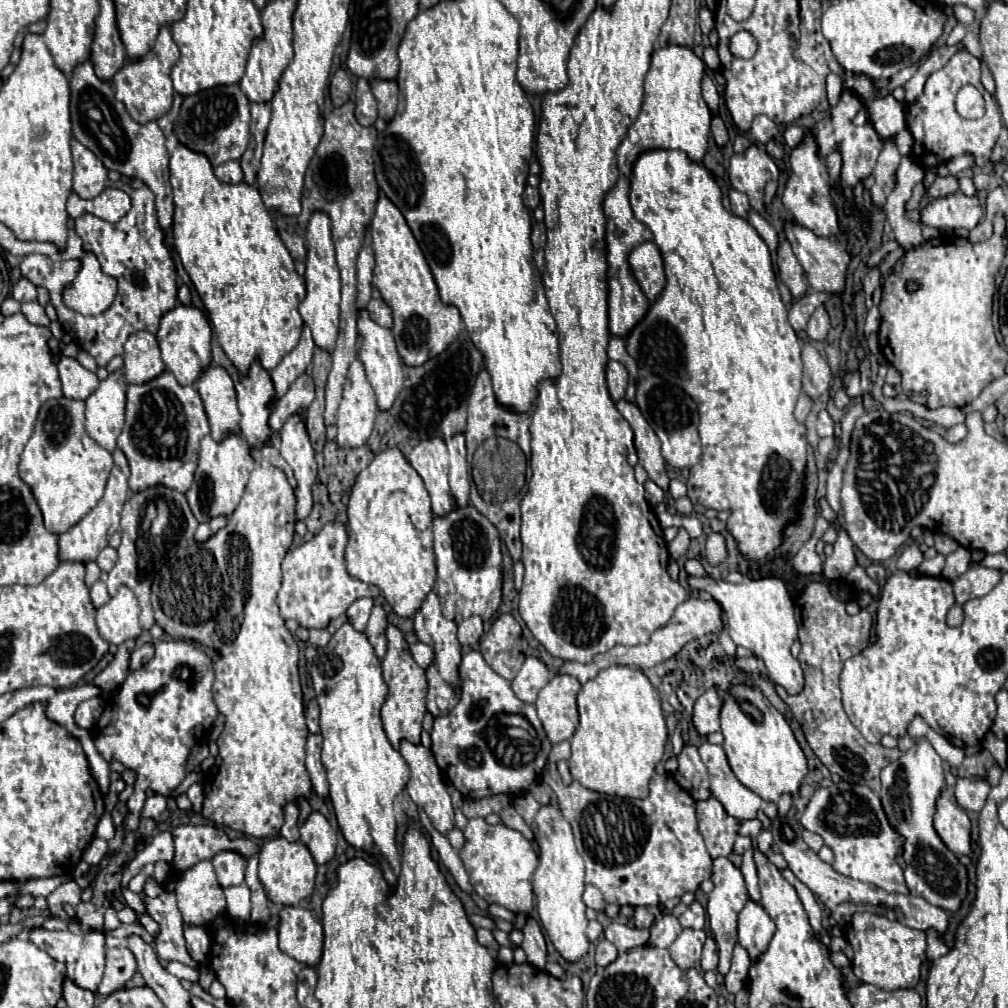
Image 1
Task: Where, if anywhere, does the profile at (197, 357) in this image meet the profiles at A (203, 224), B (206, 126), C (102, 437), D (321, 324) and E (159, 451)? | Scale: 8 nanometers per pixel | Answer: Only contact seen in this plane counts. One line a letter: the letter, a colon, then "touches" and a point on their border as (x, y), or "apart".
A: touches (208, 321)
B: apart
C: apart
D: apart
E: touches (176, 378)

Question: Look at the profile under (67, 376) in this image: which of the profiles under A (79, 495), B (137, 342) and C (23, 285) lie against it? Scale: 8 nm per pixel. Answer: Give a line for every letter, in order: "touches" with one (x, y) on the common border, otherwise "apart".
A: touches (74, 399)
B: apart
C: apart

